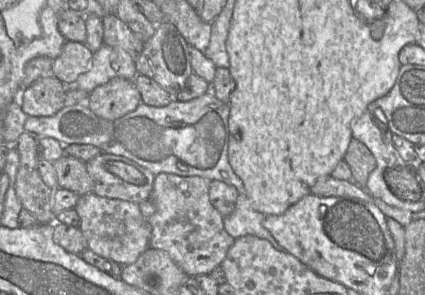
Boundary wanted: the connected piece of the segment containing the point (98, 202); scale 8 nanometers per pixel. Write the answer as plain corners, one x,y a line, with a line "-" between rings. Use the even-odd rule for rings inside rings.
89,193
80,196
74,208
81,219
80,230
88,248
97,255
126,266
135,263
150,248
152,228
139,204

